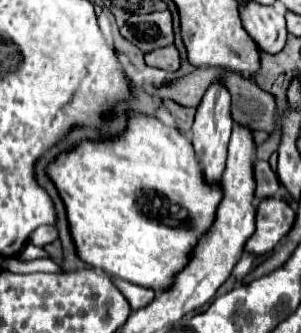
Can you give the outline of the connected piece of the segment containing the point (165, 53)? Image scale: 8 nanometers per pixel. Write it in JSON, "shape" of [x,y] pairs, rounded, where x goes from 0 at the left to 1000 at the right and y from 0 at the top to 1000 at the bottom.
{"shape":[[[581,138],[502,150],[502,156],[482,156],[482,186],[488,186],[488,198],[535,204],[548,216],[581,216],[595,204],[595,156]]]}

